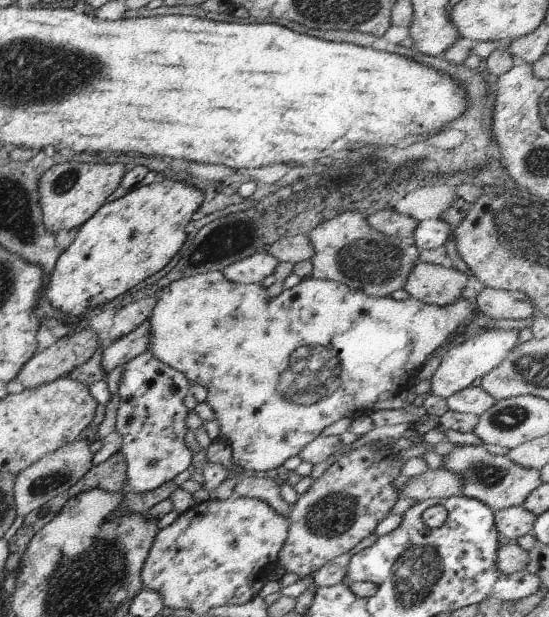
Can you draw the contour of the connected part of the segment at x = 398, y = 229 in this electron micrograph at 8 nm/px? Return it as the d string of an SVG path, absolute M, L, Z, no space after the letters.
M384 209L369 216L367 223L380 234L384 236L393 236L396 238L410 238L415 226L419 221L402 215L394 209Z

